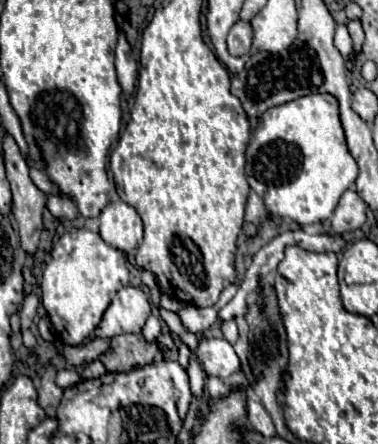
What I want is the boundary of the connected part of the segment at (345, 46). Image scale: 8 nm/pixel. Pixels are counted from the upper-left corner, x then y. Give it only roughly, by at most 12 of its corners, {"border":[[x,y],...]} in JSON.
{"border":[[344,25],[336,27],[334,45],[344,57],[352,53],[352,39]]}

